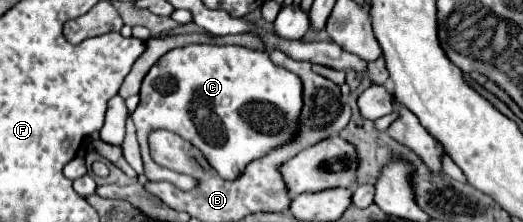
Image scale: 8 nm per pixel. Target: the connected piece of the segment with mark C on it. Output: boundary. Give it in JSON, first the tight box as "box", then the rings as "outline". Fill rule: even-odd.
{"box":[131,43,303,191],"outline":[[[201,43],[201,45],[185,45],[185,47],[171,49],[171,51],[169,51],[167,55],[163,55],[163,57],[149,69],[149,73],[145,75],[145,79],[143,79],[143,83],[141,83],[141,91],[139,91],[141,101],[139,101],[137,109],[133,111],[133,115],[131,115],[131,119],[133,119],[133,123],[135,123],[135,129],[137,129],[137,141],[139,141],[139,147],[141,147],[145,177],[149,179],[147,183],[158,183],[151,181],[169,181],[169,183],[173,183],[175,187],[179,187],[181,191],[191,191],[191,189],[195,189],[195,187],[199,185],[193,177],[189,177],[189,175],[175,175],[175,171],[165,169],[165,167],[159,167],[159,165],[149,157],[149,147],[147,147],[147,135],[149,135],[149,131],[153,131],[153,129],[167,129],[167,131],[173,131],[173,133],[181,135],[183,139],[187,139],[189,143],[193,143],[197,149],[203,149],[203,155],[207,157],[209,165],[219,173],[219,177],[223,177],[223,179],[237,179],[237,177],[241,175],[241,171],[243,171],[251,161],[259,159],[259,157],[263,157],[263,155],[267,155],[267,153],[271,153],[271,151],[277,149],[277,147],[283,147],[283,145],[291,143],[291,141],[297,137],[297,133],[299,133],[299,111],[303,109],[303,97],[301,97],[301,93],[303,93],[303,83],[301,83],[301,79],[299,79],[295,73],[291,73],[291,71],[287,71],[287,69],[283,69],[283,67],[277,67],[277,65],[271,61],[271,57],[269,57],[267,51],[259,51],[259,49],[251,49],[251,47],[241,47],[241,45],[205,45],[205,43]]]}

